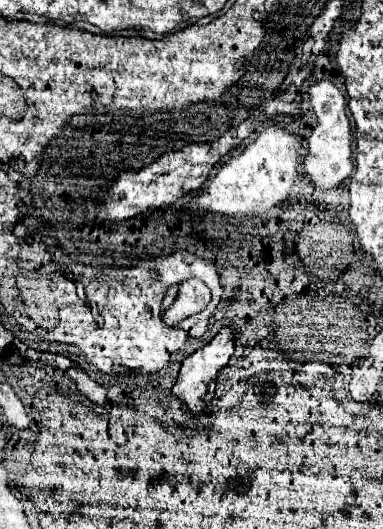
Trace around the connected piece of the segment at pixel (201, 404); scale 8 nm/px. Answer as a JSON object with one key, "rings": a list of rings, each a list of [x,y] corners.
{"rings":[[[223,327],[223,329],[215,335],[215,339],[213,339],[211,343],[207,343],[203,349],[195,351],[195,353],[191,353],[191,355],[187,355],[187,357],[183,359],[181,371],[179,371],[179,375],[177,375],[177,381],[175,381],[175,385],[173,385],[173,389],[171,389],[171,393],[173,393],[175,399],[183,401],[185,407],[187,407],[195,417],[199,417],[199,415],[207,409],[209,401],[213,399],[213,393],[215,393],[215,377],[217,377],[219,369],[227,365],[227,361],[229,361],[231,355],[233,355],[233,329],[231,329],[231,327]]]}

